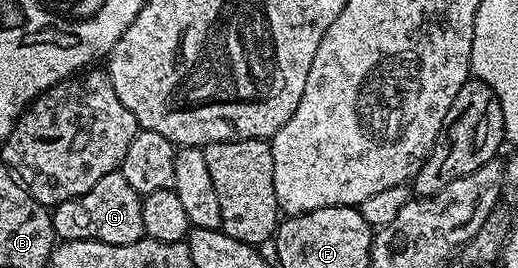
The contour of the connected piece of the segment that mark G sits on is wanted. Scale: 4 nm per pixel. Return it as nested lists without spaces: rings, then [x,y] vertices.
[[[122,171],[110,172],[93,186],[84,196],[69,198],[65,202],[54,205],[51,221],[55,227],[55,235],[60,241],[96,240],[110,244],[124,244],[144,239],[141,222],[141,206],[143,197],[129,182],[125,182]]]

